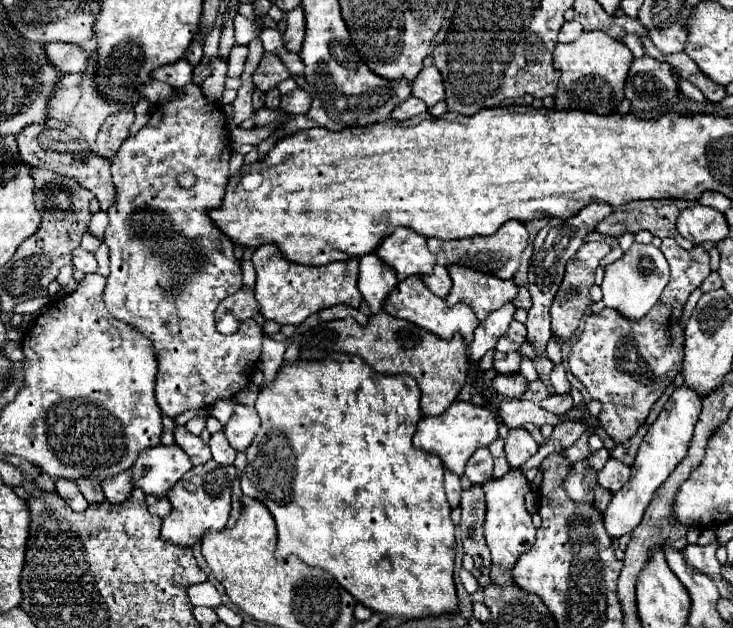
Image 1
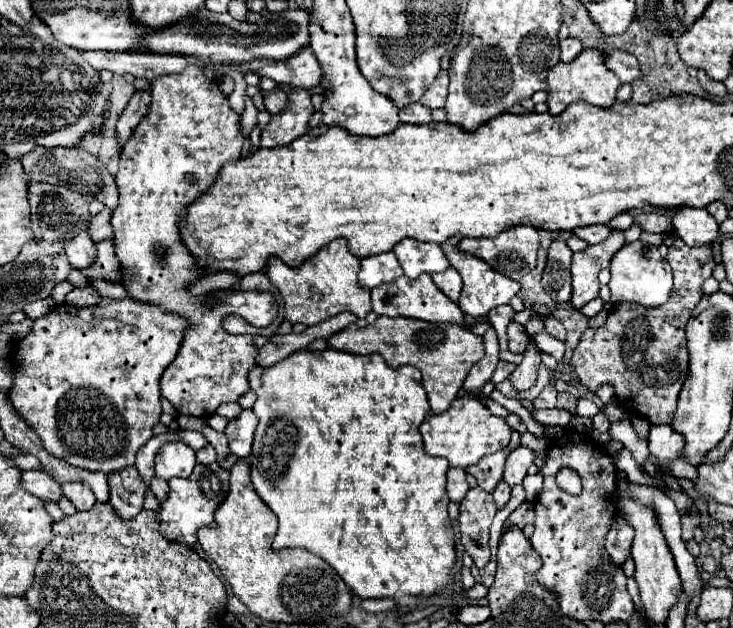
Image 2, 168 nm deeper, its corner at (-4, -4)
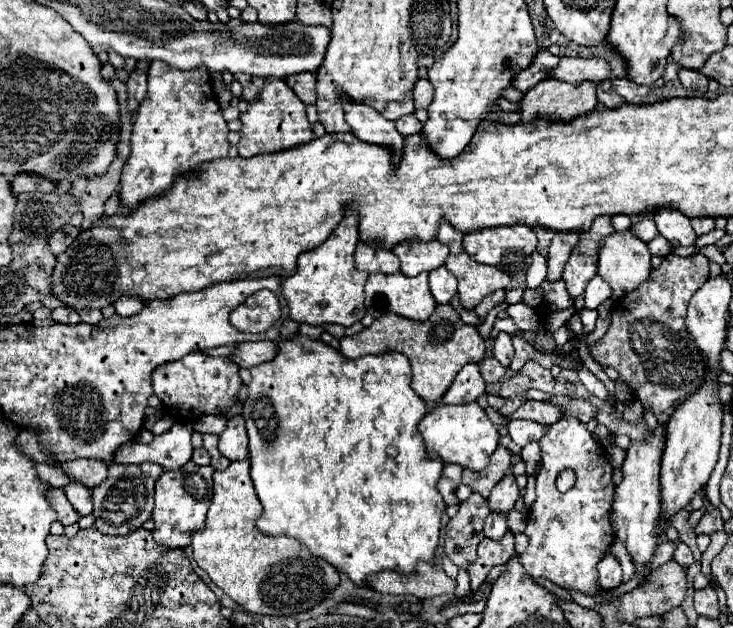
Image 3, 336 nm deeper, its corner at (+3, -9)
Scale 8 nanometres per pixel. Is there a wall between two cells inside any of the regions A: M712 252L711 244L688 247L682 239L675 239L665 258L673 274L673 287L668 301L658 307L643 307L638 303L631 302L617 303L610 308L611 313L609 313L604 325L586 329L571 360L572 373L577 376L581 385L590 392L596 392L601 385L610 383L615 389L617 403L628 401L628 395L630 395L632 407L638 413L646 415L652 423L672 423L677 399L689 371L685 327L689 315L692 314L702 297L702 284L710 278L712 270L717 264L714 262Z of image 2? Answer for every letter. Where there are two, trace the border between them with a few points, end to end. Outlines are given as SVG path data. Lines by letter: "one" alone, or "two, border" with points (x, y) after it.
A: one

